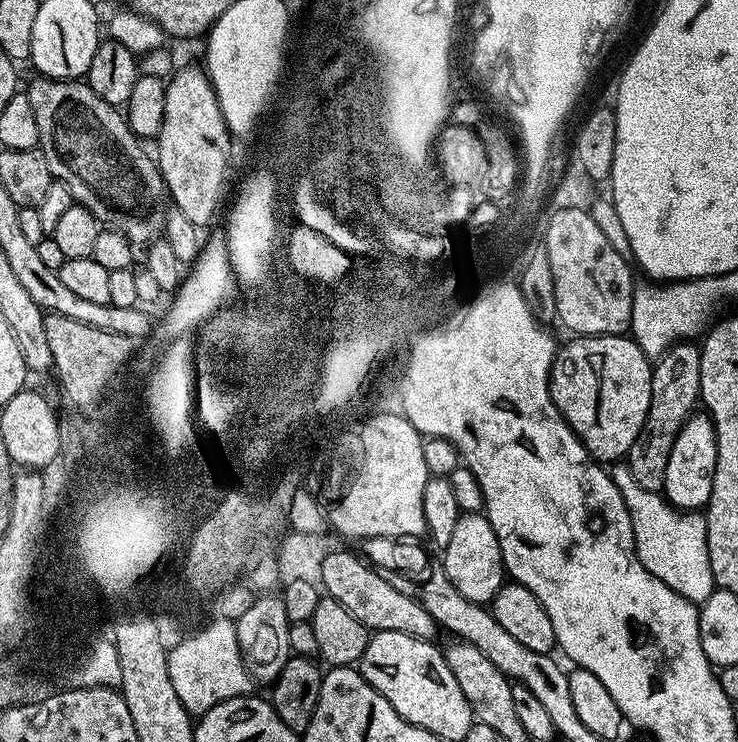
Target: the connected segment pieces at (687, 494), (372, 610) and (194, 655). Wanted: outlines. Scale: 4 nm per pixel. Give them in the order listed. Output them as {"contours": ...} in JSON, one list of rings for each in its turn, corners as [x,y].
{"contours":[[[[693,414],[679,425],[680,428],[668,448],[666,482],[663,497],[681,510],[704,510],[714,490],[714,470],[718,462],[718,446],[712,420],[707,414]]],[[[329,551],[321,562],[318,580],[327,595],[342,602],[342,606],[346,606],[346,610],[350,610],[350,614],[354,614],[354,618],[372,632],[401,632],[419,640],[432,640],[438,632],[436,620],[426,614],[417,600],[402,594],[402,590],[394,590],[394,586],[385,582],[375,567],[367,568],[352,552]]],[[[213,619],[188,635],[192,634],[181,644],[172,644],[167,653],[170,682],[174,682],[174,690],[184,709],[190,714],[203,714],[230,698],[245,695],[254,681],[240,657],[235,623]]]]}

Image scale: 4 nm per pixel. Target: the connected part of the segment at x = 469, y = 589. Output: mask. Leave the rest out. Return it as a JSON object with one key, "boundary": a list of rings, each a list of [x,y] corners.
{"boundary":[[[479,512],[463,513],[458,518],[458,526],[454,526],[450,546],[442,550],[442,556],[444,573],[448,575],[458,594],[462,594],[462,598],[468,598],[475,604],[491,605],[498,590],[506,582],[506,573],[502,550],[498,546],[494,526],[490,526],[487,515]]]}

